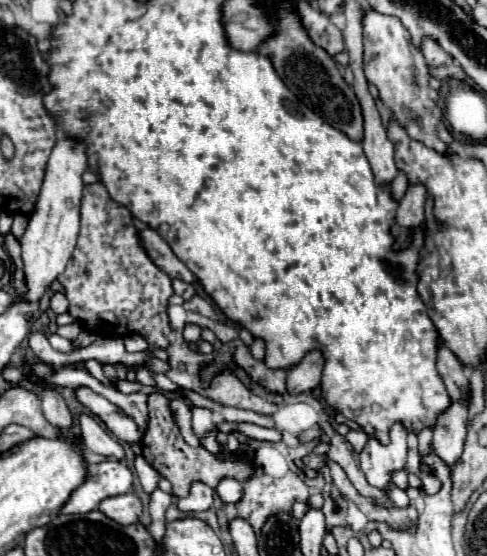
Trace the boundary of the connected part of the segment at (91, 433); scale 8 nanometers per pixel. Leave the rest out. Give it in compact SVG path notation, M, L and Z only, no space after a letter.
M88 414L78 416L78 424L82 428L82 438L88 450L102 454L106 458L114 458L118 462L126 462L126 452L122 444L114 436L110 436L106 430L102 430L100 424L92 416Z

